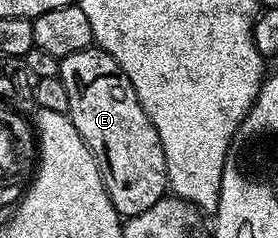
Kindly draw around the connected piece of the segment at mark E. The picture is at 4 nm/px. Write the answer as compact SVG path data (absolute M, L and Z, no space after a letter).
M91 48L61 59L58 77L68 88L70 122L92 152L116 212L123 219L148 212L168 194L164 148L148 112L144 112L128 76L124 76L124 68L108 52Z

